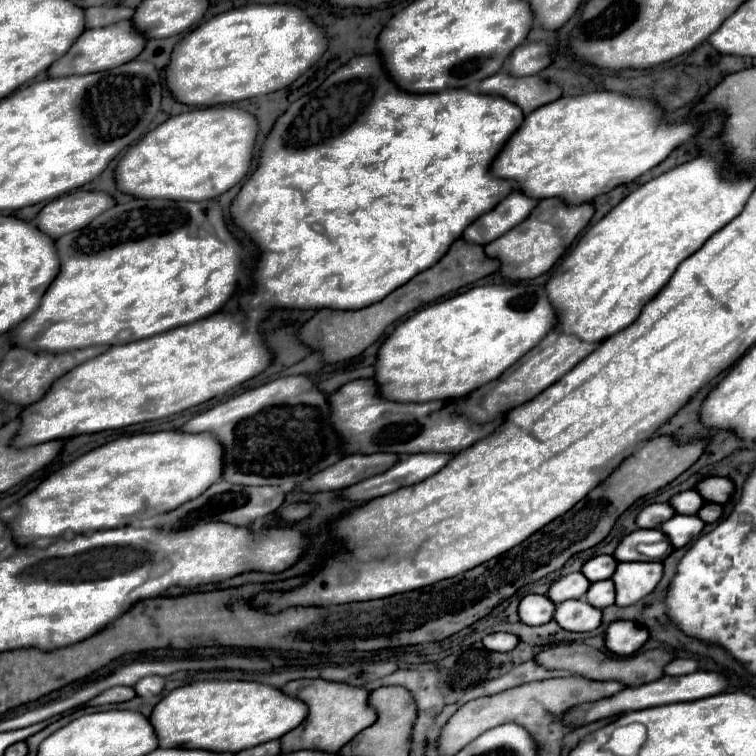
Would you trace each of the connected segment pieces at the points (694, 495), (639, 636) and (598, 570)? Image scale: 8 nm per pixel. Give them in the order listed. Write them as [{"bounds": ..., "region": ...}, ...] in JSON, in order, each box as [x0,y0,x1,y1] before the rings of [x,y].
[{"bounds":[670,490,704,514],"region":[[[696,490],[678,492],[670,498],[670,506],[676,510],[676,514],[696,514],[702,504],[704,500]]]},{"bounds":[604,622,648,656],"region":[[[612,622],[606,630],[604,636],[604,644],[612,654],[618,656],[630,656],[636,650],[640,650],[640,646],[648,640],[648,632],[646,628],[634,624],[634,622]]]},{"bounds":[582,556,618,582],"region":[[[594,556],[588,562],[584,562],[582,566],[582,574],[590,580],[590,582],[598,582],[598,580],[606,580],[614,574],[618,562],[614,560],[614,556]]]}]

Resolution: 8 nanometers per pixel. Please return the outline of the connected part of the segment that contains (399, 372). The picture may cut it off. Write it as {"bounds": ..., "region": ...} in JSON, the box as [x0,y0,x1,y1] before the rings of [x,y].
{"bounds":[374,282,556,400],"region":[[[524,282],[502,286],[476,286],[444,302],[430,304],[398,324],[378,350],[374,380],[378,380],[378,388],[382,388],[382,396],[386,396],[386,400],[456,400],[458,396],[466,396],[486,382],[496,380],[522,354],[532,350],[546,336],[546,332],[552,330],[554,324],[556,314],[548,302],[544,286],[532,286]]]}

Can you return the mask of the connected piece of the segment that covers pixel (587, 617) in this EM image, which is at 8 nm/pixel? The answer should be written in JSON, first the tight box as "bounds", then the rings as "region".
{"bounds":[554,598,602,632],"region":[[[584,598],[566,600],[556,606],[554,620],[570,632],[588,632],[600,626],[602,612],[594,606],[590,606]]]}

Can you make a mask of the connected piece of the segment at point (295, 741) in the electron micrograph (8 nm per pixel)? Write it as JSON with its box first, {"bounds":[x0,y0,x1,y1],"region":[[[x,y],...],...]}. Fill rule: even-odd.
{"bounds":[280,678,376,754],"region":[[[322,678],[316,680],[294,680],[288,682],[282,692],[294,696],[308,706],[308,716],[304,722],[280,738],[282,754],[296,750],[322,750],[326,754],[336,754],[346,742],[350,742],[358,732],[376,722],[376,712],[368,706],[368,690],[354,688],[340,682],[328,682]]]}

